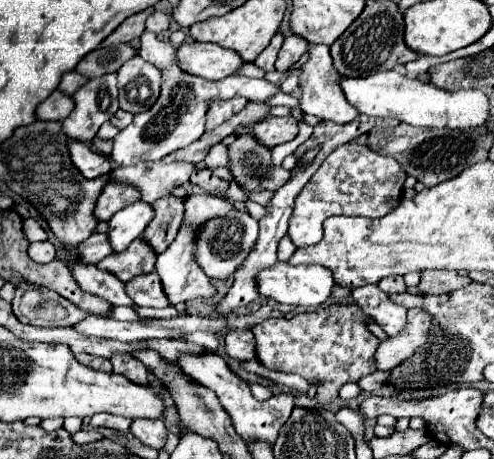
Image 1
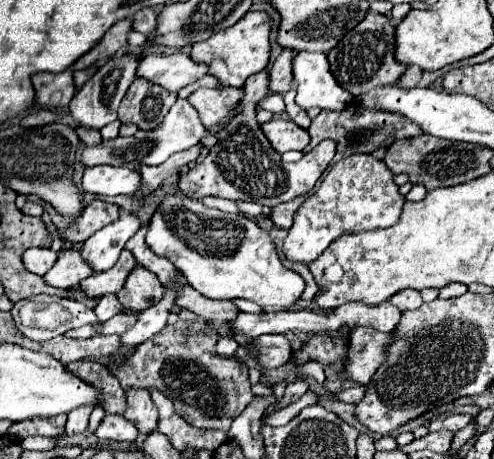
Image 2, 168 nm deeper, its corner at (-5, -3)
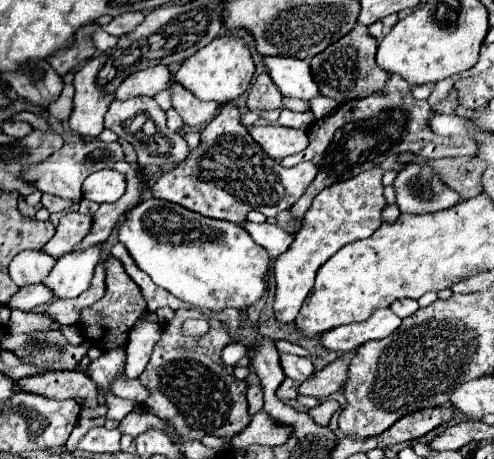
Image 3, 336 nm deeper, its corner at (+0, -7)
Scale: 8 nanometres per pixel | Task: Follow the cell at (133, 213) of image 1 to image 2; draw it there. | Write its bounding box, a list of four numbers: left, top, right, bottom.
[82,214,142,272]

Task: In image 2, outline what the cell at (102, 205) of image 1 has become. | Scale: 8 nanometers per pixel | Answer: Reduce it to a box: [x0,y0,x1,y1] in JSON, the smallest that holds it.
[64,198,120,244]

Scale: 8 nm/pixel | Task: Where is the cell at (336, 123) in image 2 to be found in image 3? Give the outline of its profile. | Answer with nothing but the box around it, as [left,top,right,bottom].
[281,74,477,218]

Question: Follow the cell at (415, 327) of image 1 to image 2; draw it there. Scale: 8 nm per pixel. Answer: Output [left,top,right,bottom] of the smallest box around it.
[344,328,396,384]

